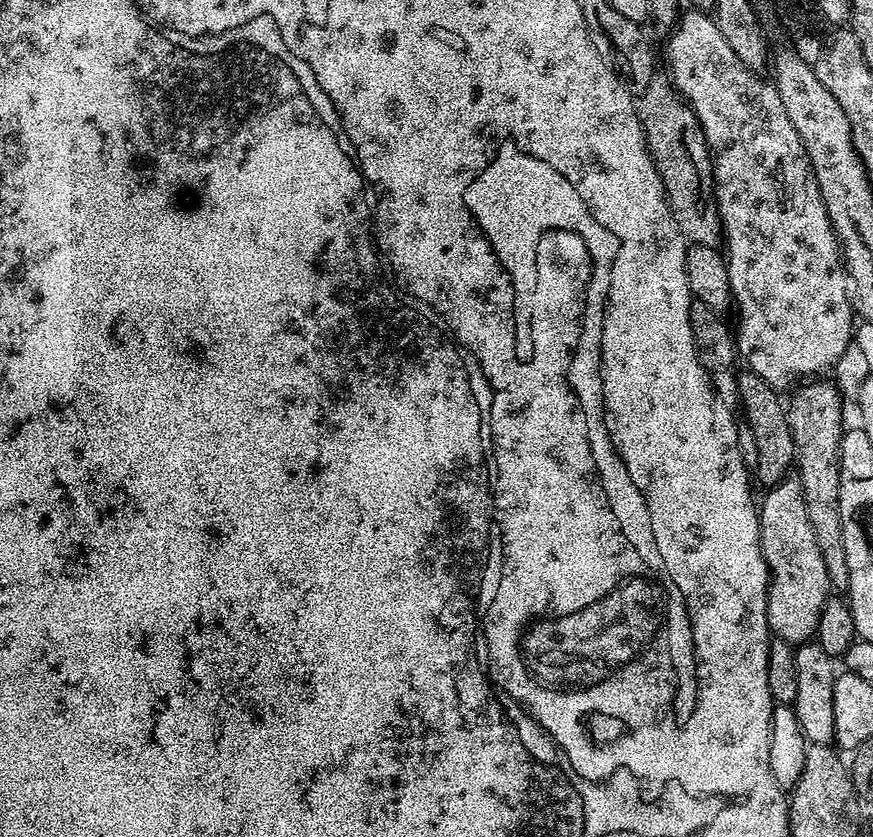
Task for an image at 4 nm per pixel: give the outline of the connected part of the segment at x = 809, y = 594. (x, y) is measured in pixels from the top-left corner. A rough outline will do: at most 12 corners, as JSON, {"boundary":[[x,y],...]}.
{"boundary":[[799,479],[759,501],[771,635],[809,643],[833,591]]}

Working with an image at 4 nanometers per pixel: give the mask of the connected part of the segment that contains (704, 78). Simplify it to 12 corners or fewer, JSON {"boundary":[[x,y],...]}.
{"boundary":[[709,13],[667,79],[712,155],[739,359],[777,390],[854,340],[850,281],[775,83]]}

